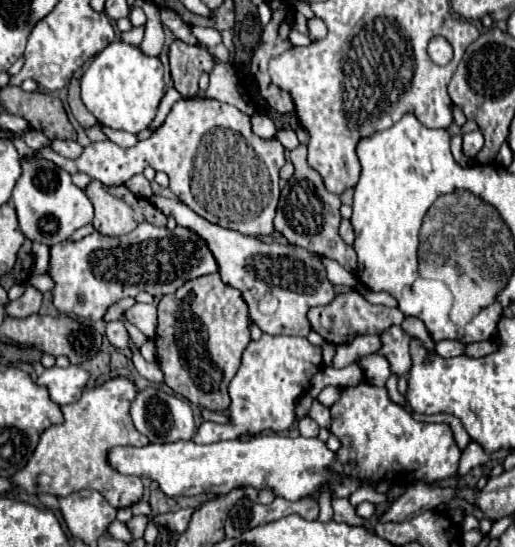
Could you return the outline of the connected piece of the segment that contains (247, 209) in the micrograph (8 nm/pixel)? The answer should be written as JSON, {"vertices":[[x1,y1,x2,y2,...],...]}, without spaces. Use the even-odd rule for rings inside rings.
{"vertices":[[211,98,179,100,171,108,165,122,155,130,155,134,149,140,141,140,133,148,121,148,121,146,105,140,105,142,89,144,75,162,63,158,61,154,57,154,51,148,41,148,35,152,35,156,45,158,45,160,53,162,55,166,59,166,71,174,83,172,91,180,99,180,105,186,123,186,129,178,133,178,135,174,139,174,147,166,151,166,153,170,165,172,169,176,171,192,181,202,185,202,195,214,203,216,205,220,209,220,217,226,229,228,229,230,237,230,237,232,247,234,247,236,273,236,273,234,277,234,275,226,273,226,273,218,275,218,279,192,281,192,279,190,279,170,285,164,283,146,277,138,257,136,251,130,251,118,247,114,243,114,235,106,223,104,219,100,211,100]]}

